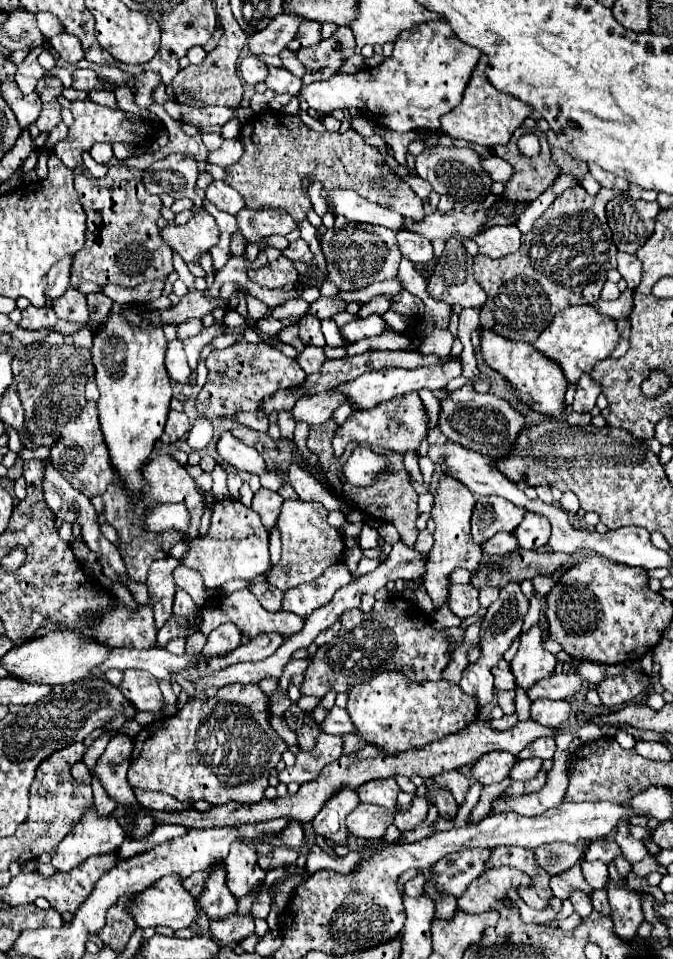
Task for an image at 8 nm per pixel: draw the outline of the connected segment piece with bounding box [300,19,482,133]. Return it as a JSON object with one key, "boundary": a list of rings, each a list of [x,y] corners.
{"boundary":[[[428,21],[420,27],[402,31],[394,43],[394,55],[384,59],[378,67],[360,69],[354,75],[334,75],[332,79],[302,87],[308,105],[320,113],[330,113],[344,107],[356,107],[376,125],[392,131],[424,129],[440,131],[440,117],[462,101],[464,87],[478,63],[480,49],[460,43],[452,35],[452,27],[440,21]]]}

